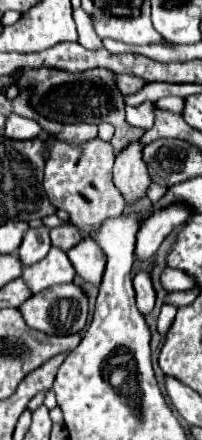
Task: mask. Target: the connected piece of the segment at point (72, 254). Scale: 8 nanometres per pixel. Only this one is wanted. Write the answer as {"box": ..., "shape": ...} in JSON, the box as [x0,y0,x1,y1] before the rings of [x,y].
{"box":[67,240,105,286],"shape":[[[81,240],[67,252],[77,276],[81,276],[87,284],[99,286],[105,272],[105,254],[93,240]]]}

